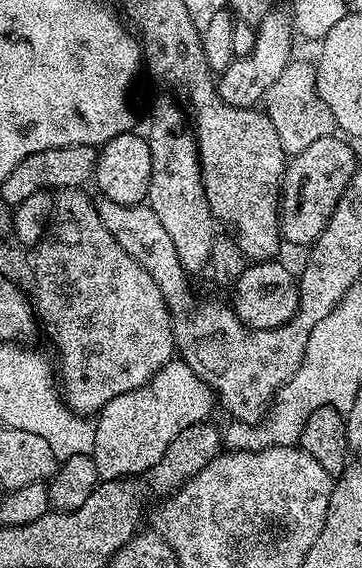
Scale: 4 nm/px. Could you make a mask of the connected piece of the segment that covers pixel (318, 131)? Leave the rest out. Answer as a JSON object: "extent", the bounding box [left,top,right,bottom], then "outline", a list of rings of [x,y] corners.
{"extent":[265,57,336,156],"outline":[[[299,57],[292,58],[285,65],[281,77],[277,77],[277,81],[273,81],[273,85],[267,90],[265,110],[269,121],[273,121],[273,129],[277,129],[277,137],[281,137],[281,145],[288,156],[309,149],[313,141],[321,141],[321,137],[336,130],[333,113],[329,113],[329,105],[325,105],[325,101],[321,101],[321,93],[317,93],[314,66]]]}

